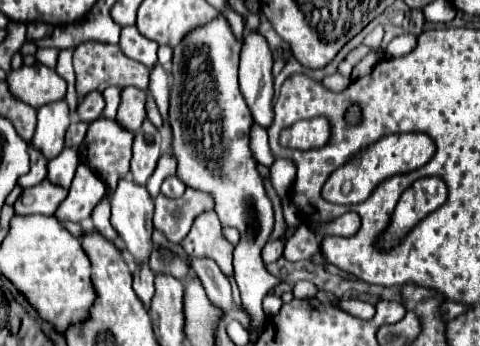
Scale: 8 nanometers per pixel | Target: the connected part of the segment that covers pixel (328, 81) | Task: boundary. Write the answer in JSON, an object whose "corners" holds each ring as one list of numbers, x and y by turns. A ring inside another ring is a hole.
{"corners":[[330,75,330,77,326,77,324,81,322,81,322,85,324,87,328,87,328,89,332,89,332,91,344,91,348,85,350,85,350,77,344,77,344,75]]}

